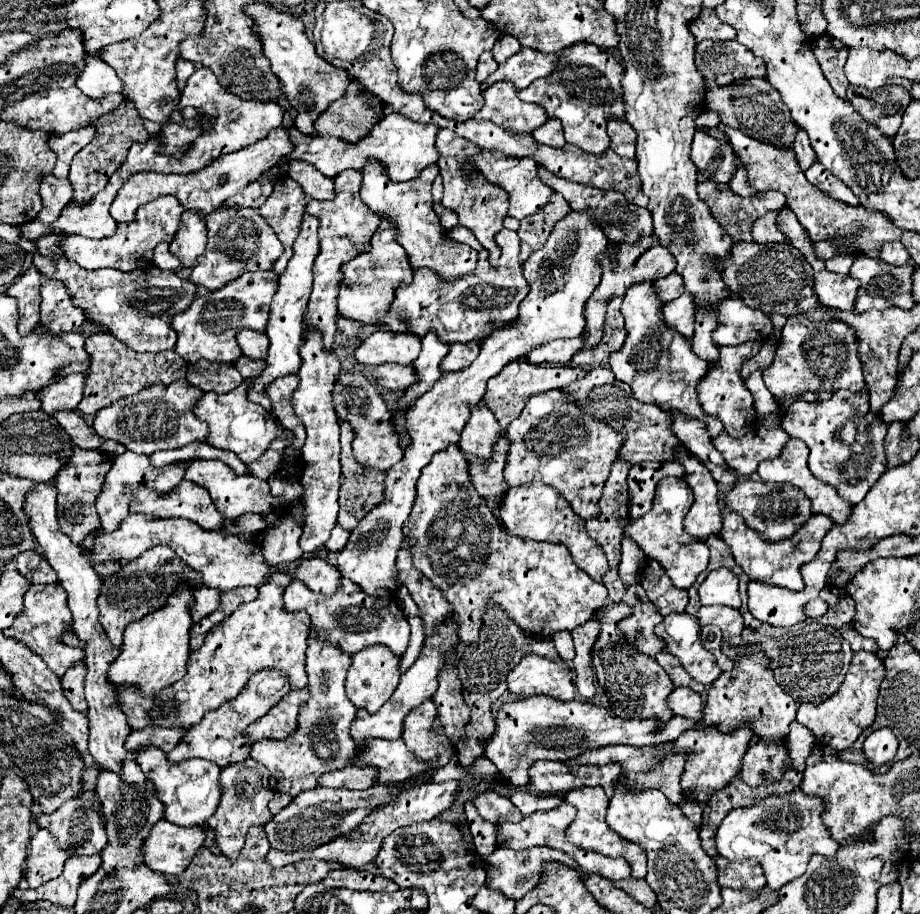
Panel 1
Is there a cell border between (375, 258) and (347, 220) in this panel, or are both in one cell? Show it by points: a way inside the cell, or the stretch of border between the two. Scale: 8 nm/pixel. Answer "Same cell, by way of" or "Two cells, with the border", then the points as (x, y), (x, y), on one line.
Two cells, with the border (342, 280), (341, 268), (343, 264), (347, 264), (347, 262), (356, 258), (359, 254), (370, 250), (372, 237), (379, 229), (382, 219)

